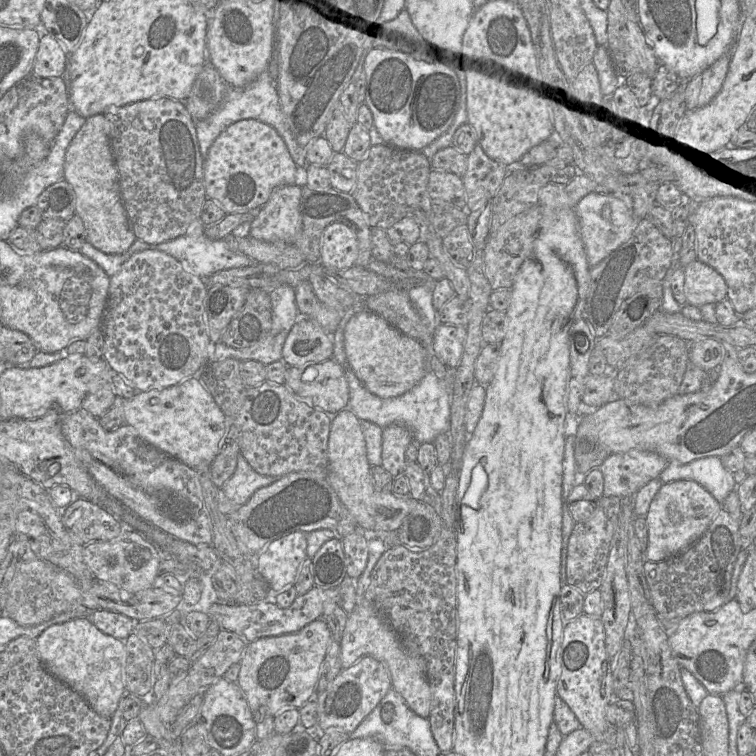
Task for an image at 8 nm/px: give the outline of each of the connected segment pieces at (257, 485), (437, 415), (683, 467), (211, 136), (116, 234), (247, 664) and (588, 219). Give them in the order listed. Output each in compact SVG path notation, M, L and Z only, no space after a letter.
M240 454L235 472L221 490L233 504L242 506L258 489L269 486L277 479L257 473Z
M364 303L353 305L342 316L341 321L334 332L333 356L344 370L349 384L349 403L348 408L356 415L359 420L369 421L382 428L389 425L399 424L407 427L413 436L414 442L422 444L433 442L434 439L443 433L449 432L451 417L451 394L453 384L453 370L447 368L447 377L439 379L430 370L430 358L434 356L433 340L429 346L424 346L429 359L429 369L424 377L411 390L401 396L391 398L380 398L369 392L360 380L356 377L347 360L344 350L344 329L349 319L357 312L365 309Z
M705 457L690 463L669 461L658 477L662 483L692 480L705 488L721 505L736 490L734 475L722 464L720 457Z
M268 71L261 73L253 82L244 88L235 89L228 87L221 105L207 118L195 122L197 140L204 162L209 148L218 136L228 126L243 119L256 119L272 126L283 138L294 163L299 167L306 168L308 166L305 158L305 149L297 143L285 122L280 106L276 81L273 80Z
M104 114L88 117L71 141L66 152L64 179L75 191L76 214L84 223L87 242L107 254L126 252L137 238L121 198L119 174L109 139L109 123Z
M323 618L316 619L297 632L262 637L245 646L239 662L237 685L253 713L265 707L275 716L284 709L299 709L315 692L320 668L329 645L331 631Z
M591 193L577 203L575 212L590 268L598 265L613 251L626 243L637 228L639 221L634 218L625 201L627 200L619 195Z

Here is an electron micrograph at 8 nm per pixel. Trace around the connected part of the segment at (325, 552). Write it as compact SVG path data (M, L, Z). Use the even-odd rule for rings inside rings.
M333 538L322 545L312 559L314 586L322 589L338 587L346 578L342 538Z

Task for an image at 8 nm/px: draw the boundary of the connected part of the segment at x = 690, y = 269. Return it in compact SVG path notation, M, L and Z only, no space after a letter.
M698 260L682 268L686 304L700 308L704 304L717 304L727 298L727 285L713 268Z

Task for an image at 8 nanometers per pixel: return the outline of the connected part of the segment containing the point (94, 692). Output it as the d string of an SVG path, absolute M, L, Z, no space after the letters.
M77 617L50 626L36 643L47 671L78 692L99 715L111 718L126 691L124 642L101 632L87 617Z

